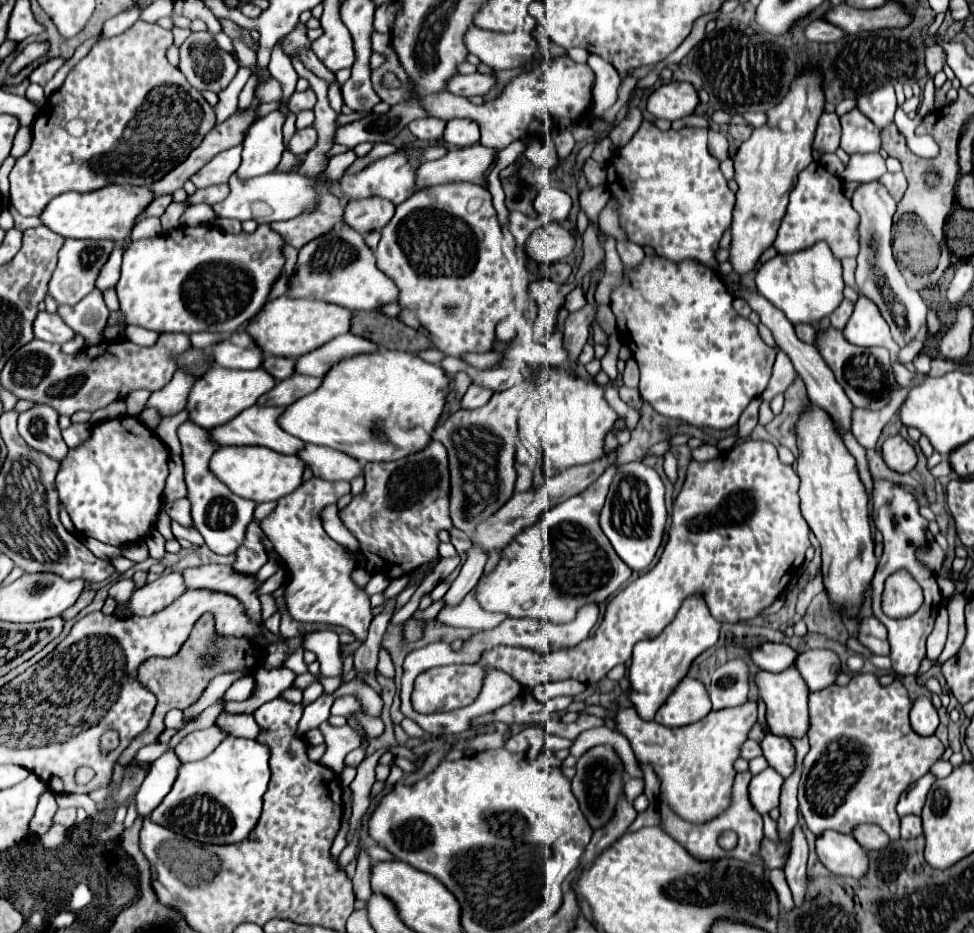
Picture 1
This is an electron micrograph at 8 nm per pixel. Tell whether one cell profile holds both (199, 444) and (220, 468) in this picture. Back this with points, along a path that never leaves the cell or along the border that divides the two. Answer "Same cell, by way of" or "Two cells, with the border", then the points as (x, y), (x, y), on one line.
Two cells, with the border (218, 447), (218, 450), (208, 461), (208, 471), (216, 479), (219, 479), (220, 483), (229, 488), (233, 494), (247, 500), (254, 500), (257, 503)

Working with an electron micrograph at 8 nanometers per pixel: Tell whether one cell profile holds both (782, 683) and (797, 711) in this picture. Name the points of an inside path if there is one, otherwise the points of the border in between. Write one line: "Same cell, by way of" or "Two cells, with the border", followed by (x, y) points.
Same cell, by way of (795, 695)

